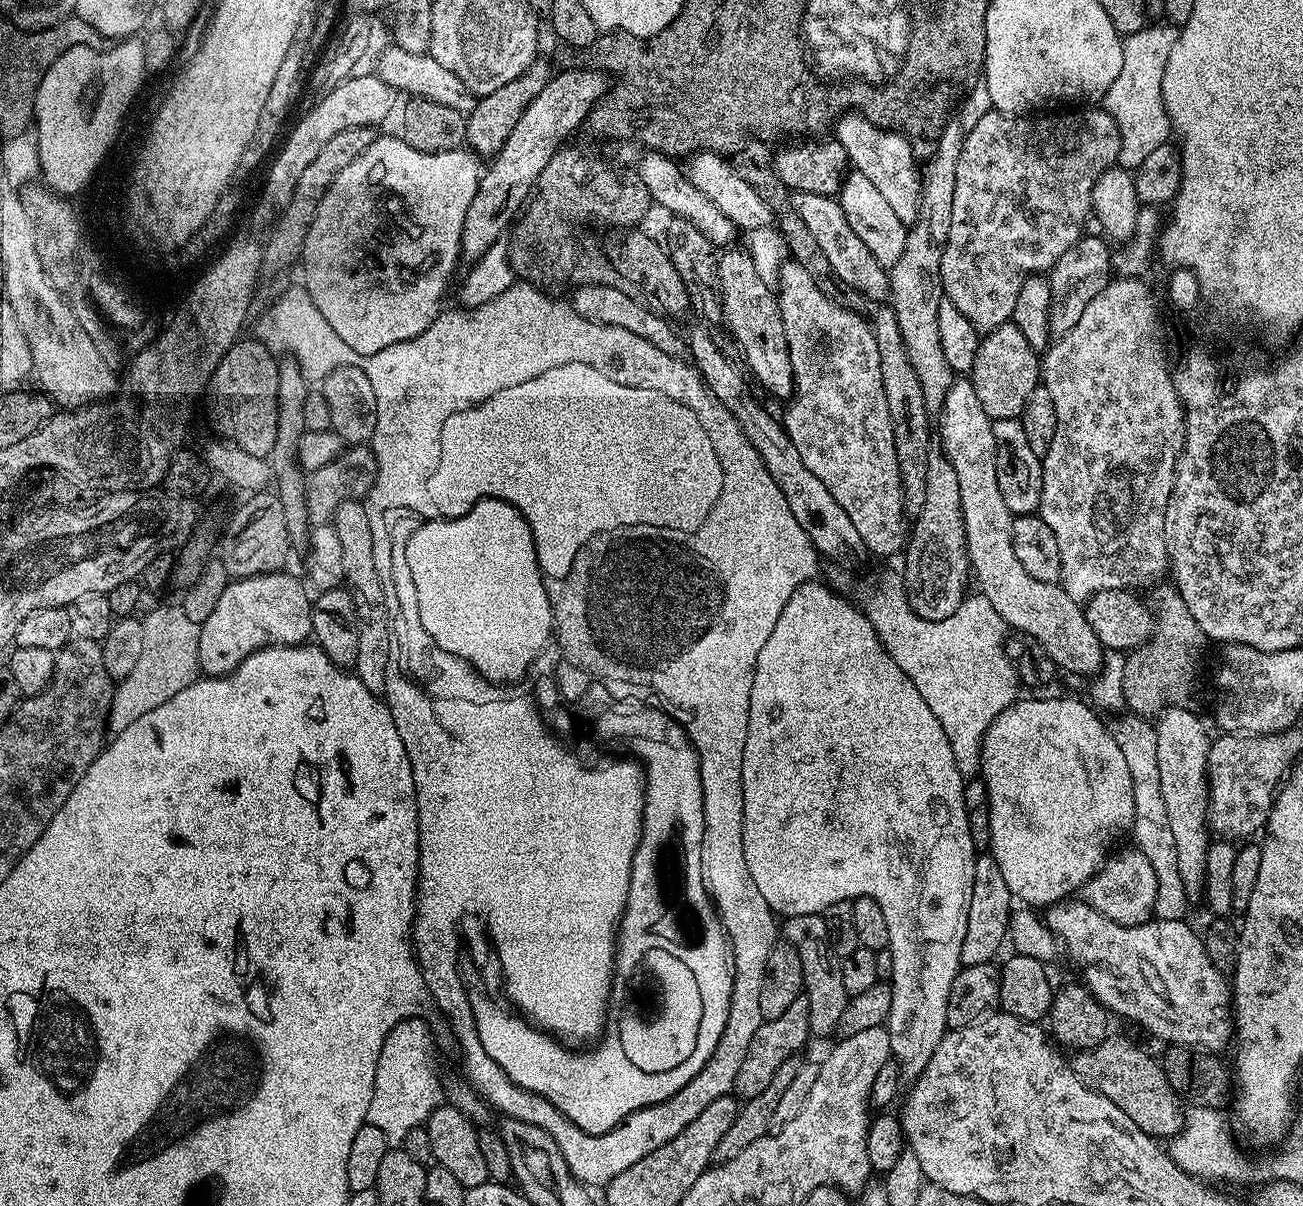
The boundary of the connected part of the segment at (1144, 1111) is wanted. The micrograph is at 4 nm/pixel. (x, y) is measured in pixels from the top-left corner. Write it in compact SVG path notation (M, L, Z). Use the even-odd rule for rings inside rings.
M1109 1035L1101 1044L1075 1053L1070 1063L1074 1074L1095 1092L1102 1093L1118 1110L1123 1110L1138 1122L1143 1132L1153 1138L1172 1138L1184 1124L1181 1097L1176 1095L1166 1078L1161 1061L1148 1052L1143 1052L1132 1040L1124 1036Z

